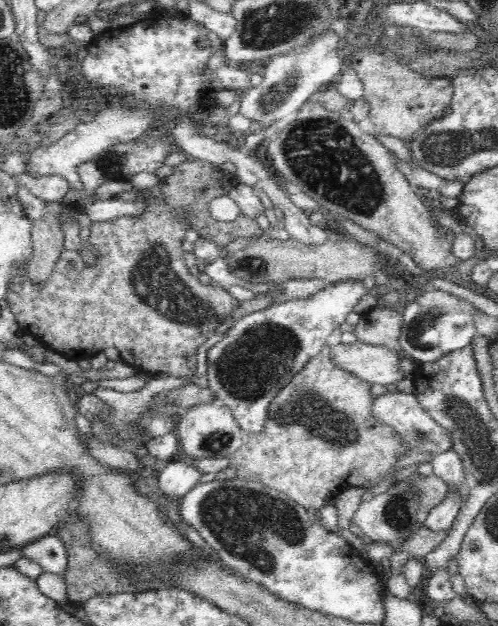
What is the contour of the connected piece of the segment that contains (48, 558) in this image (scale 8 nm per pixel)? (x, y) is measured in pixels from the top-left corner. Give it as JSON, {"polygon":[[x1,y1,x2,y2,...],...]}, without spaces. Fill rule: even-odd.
{"polygon":[[44,536,35,542,24,545,21,558,38,564,43,572,61,575,67,570,68,554,60,537]]}

